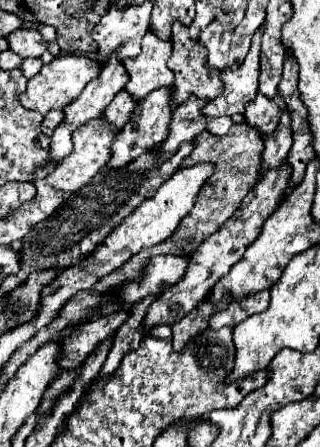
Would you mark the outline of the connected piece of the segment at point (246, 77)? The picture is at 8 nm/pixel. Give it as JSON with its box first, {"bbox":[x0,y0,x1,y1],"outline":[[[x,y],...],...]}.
{"bbox":[204,25,264,117],"outline":[[[264,25],[256,31],[252,39],[250,53],[246,55],[244,63],[236,69],[224,69],[220,75],[224,83],[224,93],[210,101],[204,107],[206,117],[220,117],[220,115],[234,115],[244,113],[244,107],[256,97],[258,93],[258,77],[260,77],[260,33],[264,33]]]}

